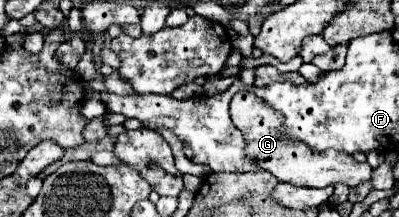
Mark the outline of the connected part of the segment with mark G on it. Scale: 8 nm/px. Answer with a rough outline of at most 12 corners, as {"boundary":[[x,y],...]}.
{"boundary":[[250,91],[232,97],[246,157],[282,183],[356,187],[372,167],[310,149]]}

